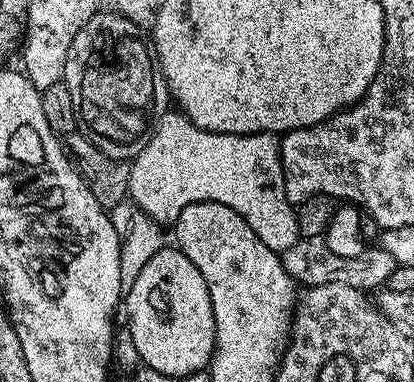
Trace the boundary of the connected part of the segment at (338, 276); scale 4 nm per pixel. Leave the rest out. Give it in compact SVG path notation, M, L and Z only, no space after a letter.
M299 237L298 242L292 244L292 248L281 251L280 257L290 278L301 285L303 282L303 287L309 288L320 284L348 284L348 288L356 288L363 292L381 291L385 287L388 276L392 276L396 265L392 256L388 256L388 252L384 252L381 245L374 244L374 247L371 245L358 256L345 257L336 255L331 248L326 246L325 241L317 238Z

